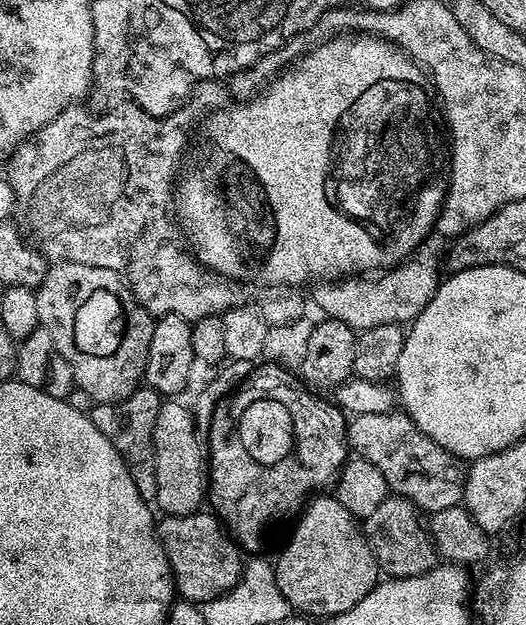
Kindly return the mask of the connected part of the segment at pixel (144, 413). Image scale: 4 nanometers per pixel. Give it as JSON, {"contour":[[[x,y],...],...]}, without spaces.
{"contour":[[[144,385],[125,400],[120,402],[101,402],[90,412],[91,422],[117,448],[121,460],[127,465],[129,476],[133,476],[133,484],[137,484],[137,492],[148,500],[157,496],[157,464],[153,448],[153,428],[157,424],[157,412],[161,405],[161,395],[152,386]]]}

